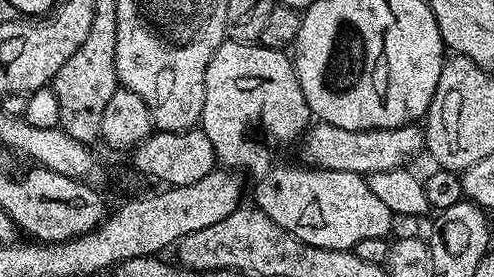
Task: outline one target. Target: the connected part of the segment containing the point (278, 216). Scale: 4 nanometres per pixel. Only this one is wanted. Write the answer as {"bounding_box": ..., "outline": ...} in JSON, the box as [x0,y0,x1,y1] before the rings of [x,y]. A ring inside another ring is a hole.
{"bounding_box":[255,164,393,250],"outline":[[[307,164],[300,166],[272,166],[256,182],[255,209],[266,212],[274,224],[286,228],[311,246],[330,248],[331,250],[352,250],[362,240],[388,238],[391,235],[391,218],[393,214],[374,192],[370,192],[367,177],[354,172],[334,172],[333,170],[317,170]]]}

